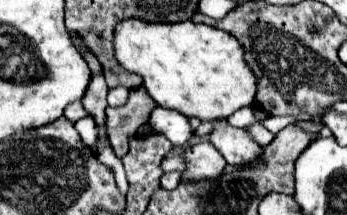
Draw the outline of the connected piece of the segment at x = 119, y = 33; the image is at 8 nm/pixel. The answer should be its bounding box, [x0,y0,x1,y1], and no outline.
[113,18,255,120]

